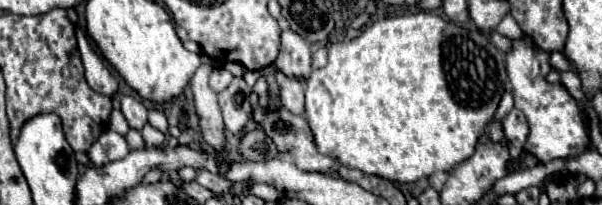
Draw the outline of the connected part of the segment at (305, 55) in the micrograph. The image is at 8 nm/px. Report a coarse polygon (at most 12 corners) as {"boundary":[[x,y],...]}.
{"boundary":[[291,29],[281,31],[275,63],[285,75],[307,79],[311,45]]}

